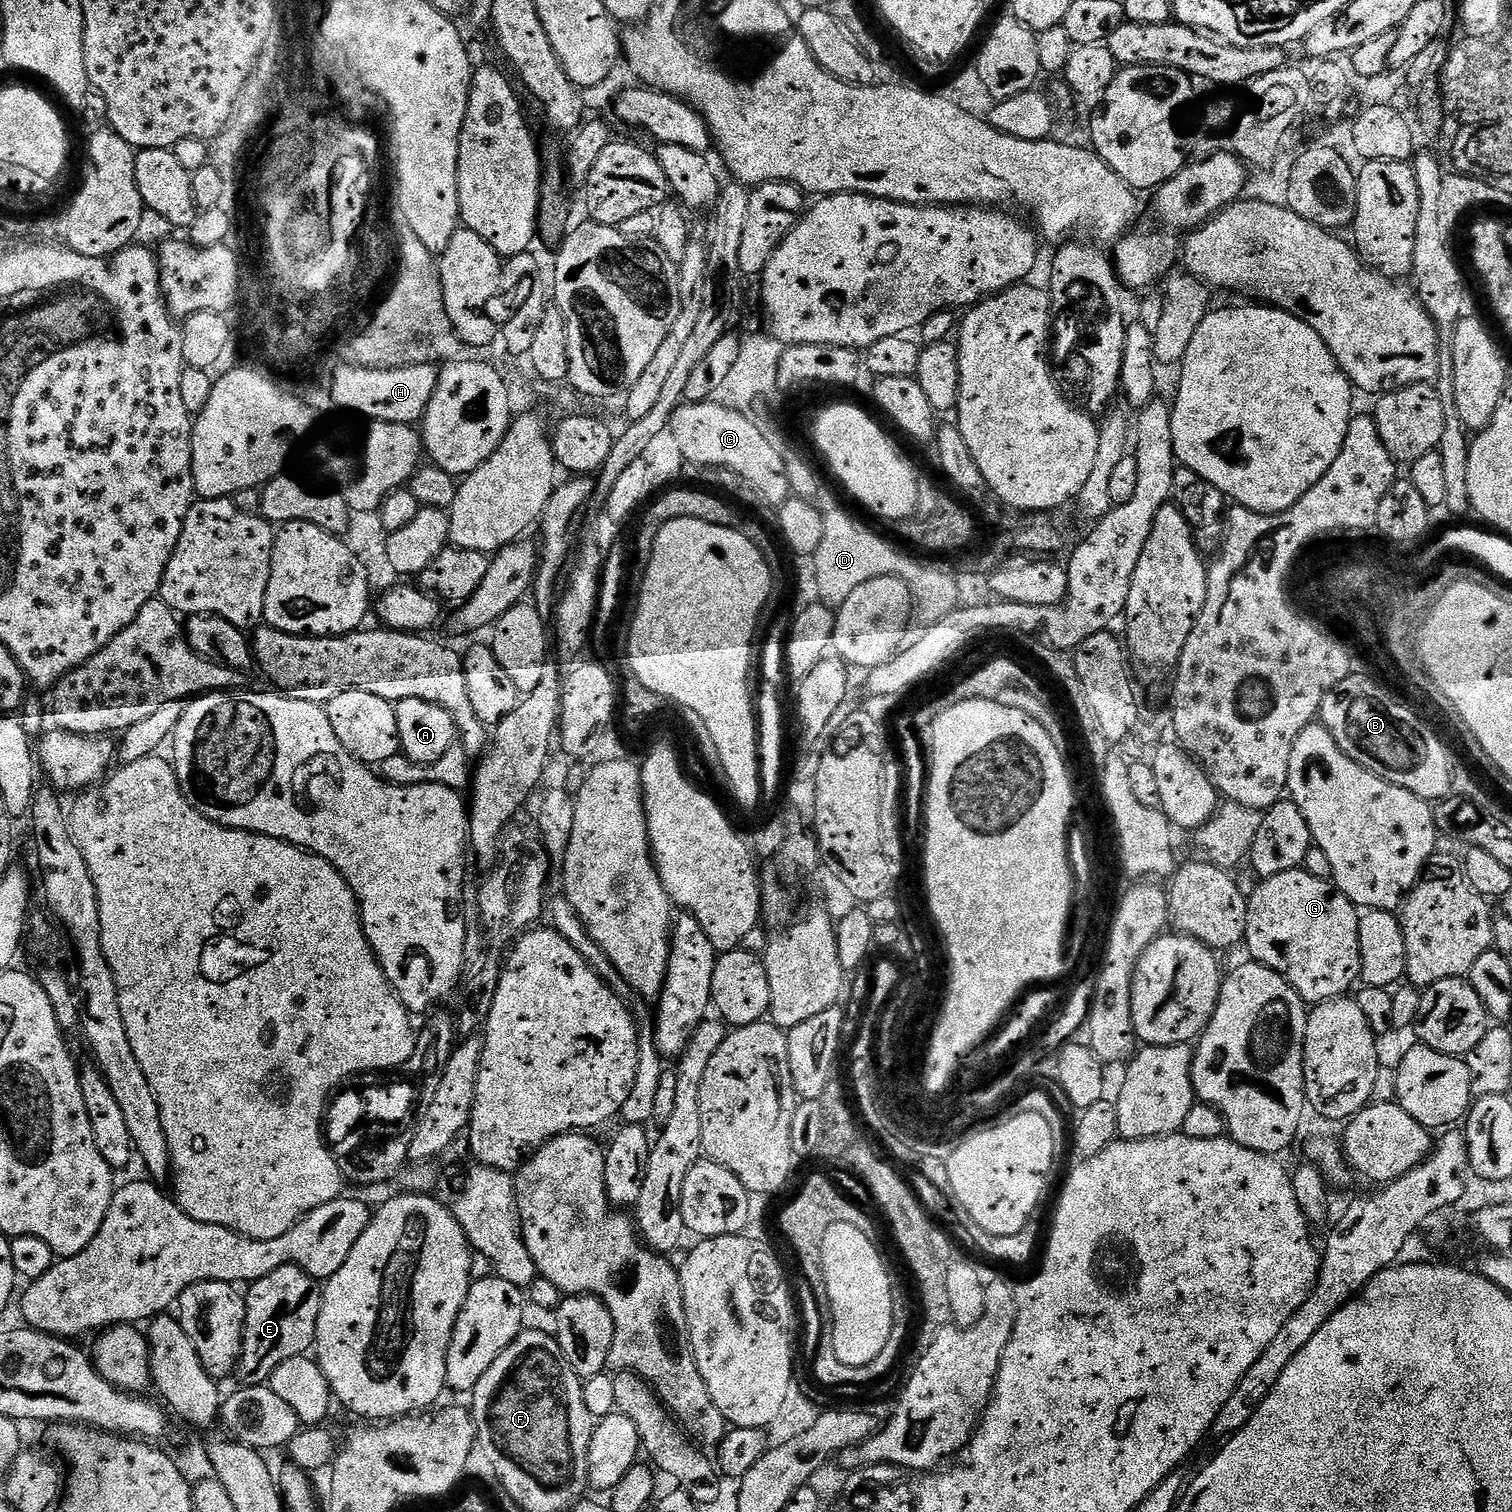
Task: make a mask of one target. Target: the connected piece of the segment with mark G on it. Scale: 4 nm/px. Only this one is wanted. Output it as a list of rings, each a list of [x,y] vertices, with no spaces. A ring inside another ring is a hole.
[[[1303,867],[1286,870],[1282,874],[1274,874],[1273,876],[1261,879],[1259,883],[1260,885],[1258,885],[1253,892],[1250,892],[1248,896],[1248,913],[1246,914],[1244,938],[1246,941],[1246,949],[1248,948],[1249,954],[1252,955],[1249,957],[1257,964],[1265,964],[1268,968],[1272,968],[1304,999],[1304,1003],[1309,1006],[1325,1004],[1327,1000],[1335,1000],[1343,997],[1345,994],[1351,993],[1353,991],[1352,983],[1357,983],[1357,981],[1360,980],[1360,942],[1358,940],[1358,930],[1360,929],[1361,913],[1358,911],[1356,905],[1351,904],[1349,900],[1340,893],[1339,888],[1322,878],[1314,878],[1314,874],[1305,872]]]

